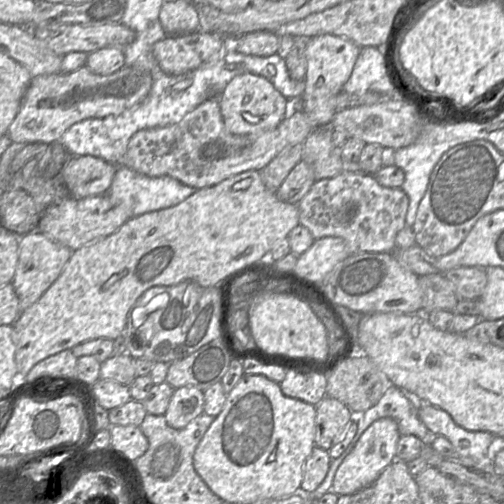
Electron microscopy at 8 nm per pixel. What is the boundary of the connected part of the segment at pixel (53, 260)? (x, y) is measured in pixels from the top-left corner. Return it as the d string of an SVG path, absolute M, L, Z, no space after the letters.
M39 231L19 239L18 262L12 285L20 303L20 314L35 303L59 277L72 255L72 250L55 242Z

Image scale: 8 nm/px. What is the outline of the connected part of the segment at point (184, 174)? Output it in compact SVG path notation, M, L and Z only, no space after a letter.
M209 98L178 123L136 132L128 143L120 166L149 177L170 176L185 185L201 189L248 170L261 171L285 148L303 144L314 129L314 122L303 110L295 108L273 129L235 135L224 125L219 98Z

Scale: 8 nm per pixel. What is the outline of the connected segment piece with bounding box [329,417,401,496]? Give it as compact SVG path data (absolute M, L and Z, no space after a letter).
M383 417L374 421L363 432L355 447L338 467L329 491L342 496L354 494L370 486L380 473L396 459L400 436L398 424L393 418Z

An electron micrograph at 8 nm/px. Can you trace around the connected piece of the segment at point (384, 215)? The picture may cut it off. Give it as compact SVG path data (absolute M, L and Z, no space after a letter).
M342 172L333 178L316 181L297 205L300 225L306 227L315 240L324 237L342 238L351 254L391 253L396 248L397 233L406 226L409 198L401 188L387 188L380 185L374 175Z

